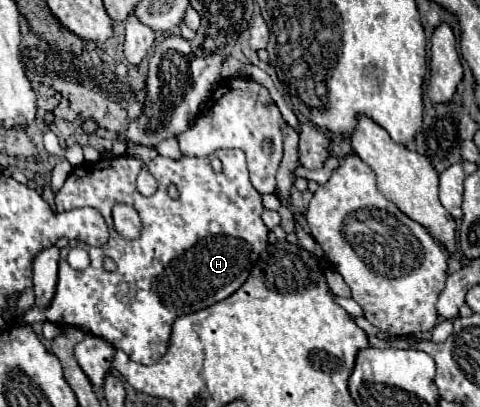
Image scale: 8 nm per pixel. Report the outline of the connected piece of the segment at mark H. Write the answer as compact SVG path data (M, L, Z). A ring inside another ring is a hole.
M237 148L231 150L217 150L211 156L205 158L191 158L191 156L181 156L181 160L171 160L157 156L147 164L149 172L155 176L159 182L157 192L151 198L145 198L137 192L135 188L135 178L139 170L145 164L133 156L111 156L111 158L101 158L97 162L85 162L79 168L75 168L63 188L55 194L55 206L59 212L91 206L107 222L109 228L109 240L105 246L87 246L87 244L69 244L65 250L61 250L61 260L59 260L59 288L53 296L53 302L49 308L41 310L33 306L31 310L25 312L23 322L33 324L37 320L41 322L53 322L59 326L75 326L81 328L85 334L93 334L99 338L105 338L111 342L117 350L123 350L131 360L141 362L141 364L155 364L161 360L169 348L171 340L171 328L175 318L183 314L193 314L199 312L207 306L213 306L215 302L225 300L231 296L241 284L247 280L249 270L255 266L259 260L259 254L267 246L267 226L261 220L261 212L265 210L261 204L261 194L251 186L249 172L247 172L247 162L245 154ZM211 158L219 158L223 162L223 172L213 172L211 170ZM175 184L179 190L179 200L169 198L167 186ZM115 202L125 202L131 204L143 222L143 232L137 240L125 240L121 238L111 220L111 208ZM73 246L81 246L89 252L89 266L85 270L73 270L67 264L67 250ZM109 256L115 260L117 270L107 272L103 268L103 258Z

